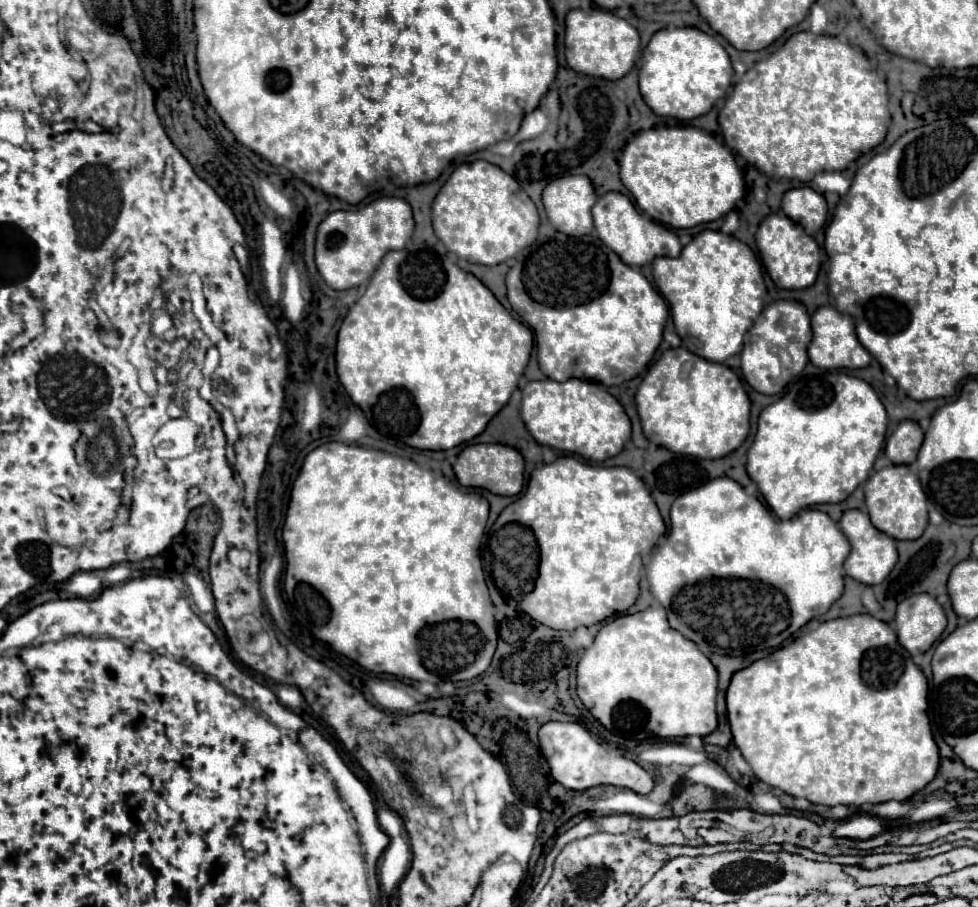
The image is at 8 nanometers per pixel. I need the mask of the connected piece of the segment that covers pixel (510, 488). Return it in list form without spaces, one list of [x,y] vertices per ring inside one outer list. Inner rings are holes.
[[[473,444],[467,446],[453,466],[457,480],[461,486],[473,486],[473,488],[485,488],[499,496],[515,496],[523,490],[523,456],[505,444]]]

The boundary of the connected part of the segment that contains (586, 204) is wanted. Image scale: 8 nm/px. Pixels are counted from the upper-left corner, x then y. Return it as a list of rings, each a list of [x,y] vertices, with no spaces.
[[[563,176],[543,190],[543,206],[549,222],[567,236],[591,234],[591,208],[595,200],[597,194],[587,176]]]

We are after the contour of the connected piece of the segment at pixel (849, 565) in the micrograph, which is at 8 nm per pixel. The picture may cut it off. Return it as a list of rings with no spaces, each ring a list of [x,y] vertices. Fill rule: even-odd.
[[[847,510],[839,520],[839,528],[851,542],[851,554],[843,566],[845,574],[863,584],[881,584],[897,564],[897,542],[885,532],[879,532],[869,522],[869,514],[863,510]]]

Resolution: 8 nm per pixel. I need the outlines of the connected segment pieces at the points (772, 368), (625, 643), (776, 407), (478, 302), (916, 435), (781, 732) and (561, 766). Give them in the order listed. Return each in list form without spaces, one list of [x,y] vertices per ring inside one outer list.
[[[779,300],[769,304],[745,336],[745,346],[740,353],[743,379],[761,394],[779,394],[791,382],[791,378],[795,378],[809,362],[807,360],[809,340],[811,318],[801,302]]]
[[[653,606],[637,614],[619,616],[597,632],[593,646],[583,652],[583,658],[577,666],[577,694],[585,708],[609,732],[637,742],[649,740],[653,736],[707,736],[717,728],[717,670],[695,642],[687,640],[679,630],[673,630],[669,626],[667,610],[663,606]]]
[[[823,372],[819,376],[799,376],[783,398],[759,414],[755,440],[747,452],[747,472],[757,482],[769,508],[781,520],[791,520],[801,508],[813,504],[843,502],[861,482],[869,478],[873,462],[885,442],[887,412],[875,390],[861,378],[843,372]]]
[[[411,238],[409,244],[411,244],[409,248],[403,248],[397,252],[387,252],[387,256],[383,256],[365,294],[349,308],[349,312],[339,328],[339,336],[337,336],[337,350],[335,350],[337,374],[339,374],[339,380],[345,386],[347,394],[351,396],[351,400],[363,410],[369,424],[375,430],[379,430],[383,436],[395,438],[395,440],[399,440],[407,446],[419,448],[419,450],[449,450],[463,442],[471,442],[475,436],[479,436],[485,430],[485,426],[489,424],[489,420],[509,402],[511,392],[517,388],[517,382],[523,376],[523,370],[529,362],[529,354],[533,350],[533,334],[527,326],[517,322],[501,306],[501,302],[493,296],[493,292],[481,280],[477,280],[473,274],[461,270],[457,264],[453,264],[447,258],[447,248],[443,246],[441,240],[437,240],[437,244],[433,244],[433,246],[429,246],[425,242],[413,242],[413,238]]]
[[[903,420],[885,444],[885,454],[893,464],[913,464],[923,444],[923,430],[913,420]]]
[[[855,614],[849,618],[835,618],[835,620],[823,622],[817,630],[803,634],[801,638],[793,640],[791,644],[769,654],[767,658],[761,658],[761,660],[753,662],[749,668],[735,672],[731,686],[726,692],[727,716],[729,716],[735,746],[741,750],[743,758],[747,760],[753,774],[761,782],[765,782],[773,788],[781,788],[783,792],[787,792],[791,796],[807,798],[813,804],[825,804],[825,806],[879,804],[879,802],[889,802],[889,800],[911,798],[917,790],[923,790],[937,774],[939,748],[933,740],[931,722],[927,716],[927,690],[929,690],[929,684],[927,684],[925,674],[911,660],[909,652],[897,642],[897,636],[891,630],[891,626],[883,620],[873,618],[871,614]]]
[[[550,721],[538,732],[539,748],[546,759],[555,782],[570,790],[587,790],[599,784],[629,788],[637,794],[653,790],[653,778],[633,760],[619,756],[619,748],[605,744],[579,722]]]

